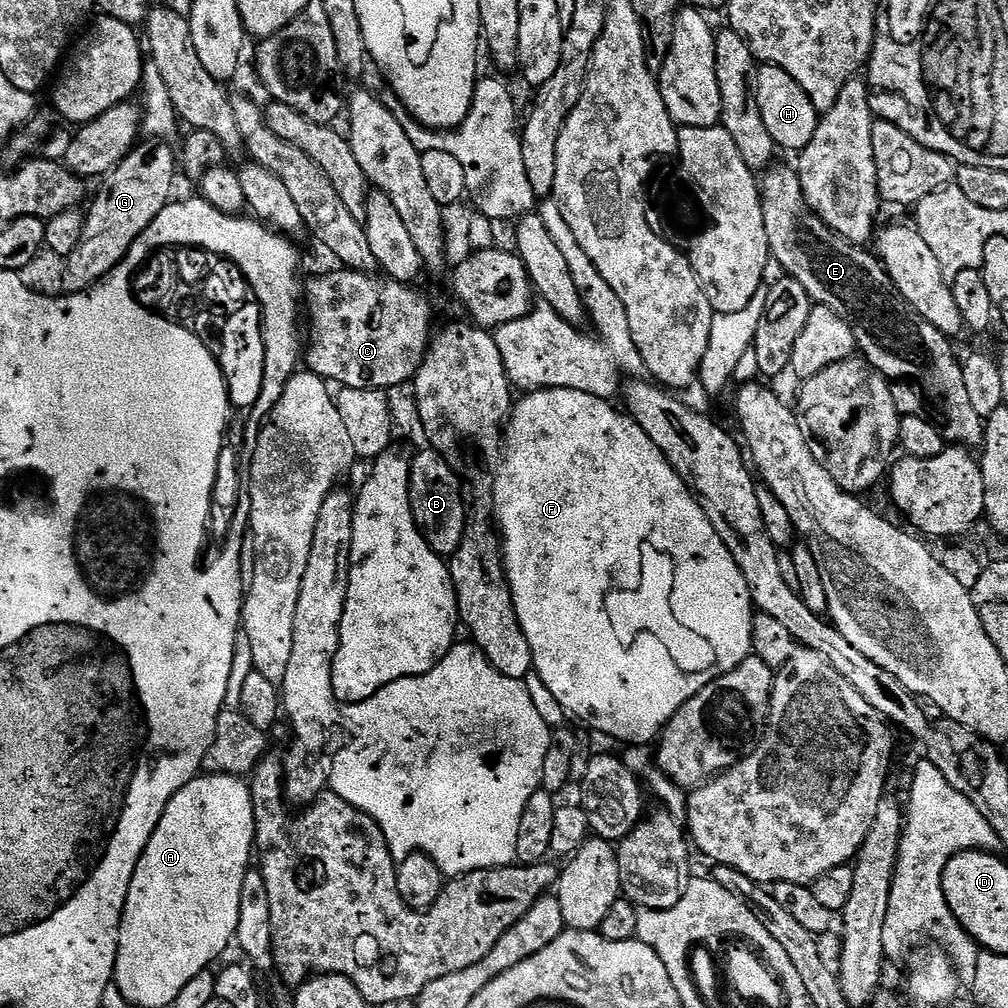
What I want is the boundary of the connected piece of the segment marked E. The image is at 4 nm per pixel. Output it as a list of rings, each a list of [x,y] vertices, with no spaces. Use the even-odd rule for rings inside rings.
[[[769,167],[758,180],[771,259],[775,263],[777,260],[788,271],[785,273],[791,279],[802,282],[806,294],[819,307],[834,310],[847,322],[850,330],[854,330],[857,349],[872,367],[887,376],[889,381],[912,381],[918,385],[927,403],[931,407],[932,404],[936,407],[935,419],[949,445],[963,446],[969,450],[979,449],[984,442],[985,417],[980,416],[978,410],[974,410],[974,406],[970,403],[966,382],[962,378],[964,365],[961,357],[959,355],[956,357],[956,352],[952,349],[953,341],[934,326],[930,326],[930,322],[926,322],[926,318],[922,318],[922,314],[918,314],[918,310],[914,310],[914,306],[910,306],[910,302],[902,298],[890,274],[880,263],[879,255],[871,251],[868,253],[867,247],[852,244],[846,238],[842,238],[833,228],[826,226],[822,218],[816,216],[816,213],[808,207],[806,198],[802,194],[800,173],[795,167],[776,167]]]

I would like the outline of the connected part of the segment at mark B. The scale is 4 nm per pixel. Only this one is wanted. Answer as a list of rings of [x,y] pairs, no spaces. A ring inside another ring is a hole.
[[[431,446],[425,447],[425,452],[418,453],[416,457],[413,455],[410,463],[412,465],[410,470],[410,506],[414,514],[414,522],[418,526],[422,538],[426,538],[430,550],[434,550],[439,556],[450,558],[458,550],[458,546],[462,542],[462,534],[466,530],[468,510],[464,502],[464,489],[460,477],[448,465],[446,458],[442,458],[442,454],[438,454]]]

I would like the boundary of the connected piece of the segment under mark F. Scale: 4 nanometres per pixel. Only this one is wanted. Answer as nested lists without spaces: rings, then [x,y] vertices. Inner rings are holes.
[[[540,388],[537,392],[529,392],[521,395],[521,397],[521,400],[519,397],[515,401],[512,414],[508,417],[504,434],[506,451],[502,456],[500,471],[496,473],[496,522],[504,545],[504,572],[508,575],[508,585],[512,591],[514,610],[518,614],[522,634],[526,634],[526,642],[530,642],[533,669],[542,678],[542,682],[546,682],[550,694],[554,694],[554,698],[558,698],[558,702],[569,717],[577,716],[578,719],[585,720],[586,723],[584,724],[589,729],[595,730],[594,728],[597,728],[598,731],[605,732],[606,735],[613,736],[616,740],[621,740],[621,745],[651,745],[663,732],[664,727],[674,718],[677,710],[687,700],[694,698],[694,694],[698,694],[698,690],[702,690],[719,676],[730,674],[730,670],[738,667],[747,656],[753,655],[752,618],[754,605],[750,590],[746,586],[746,578],[742,578],[742,570],[738,566],[738,562],[734,562],[734,554],[730,554],[730,550],[726,550],[726,542],[722,542],[718,530],[714,530],[714,526],[710,526],[710,518],[706,518],[702,506],[696,501],[696,495],[688,489],[688,483],[676,473],[674,466],[670,466],[670,462],[664,457],[662,450],[658,450],[658,446],[654,446],[654,442],[650,442],[646,430],[642,430],[642,426],[638,426],[638,422],[634,422],[627,411],[621,410],[619,407],[616,409],[615,403],[598,398],[594,394],[582,394],[582,390]]]

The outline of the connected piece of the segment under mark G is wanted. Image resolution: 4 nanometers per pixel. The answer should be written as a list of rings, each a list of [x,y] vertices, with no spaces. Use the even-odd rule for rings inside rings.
[[[140,142],[128,153],[128,157],[113,168],[107,176],[103,177],[100,193],[92,204],[92,209],[87,209],[84,217],[84,229],[82,230],[82,242],[63,261],[62,270],[68,274],[68,293],[86,292],[99,284],[105,276],[110,275],[126,258],[130,246],[158,218],[158,214],[173,199],[172,187],[176,184],[176,172],[178,176],[178,156],[172,153],[168,142]]]

